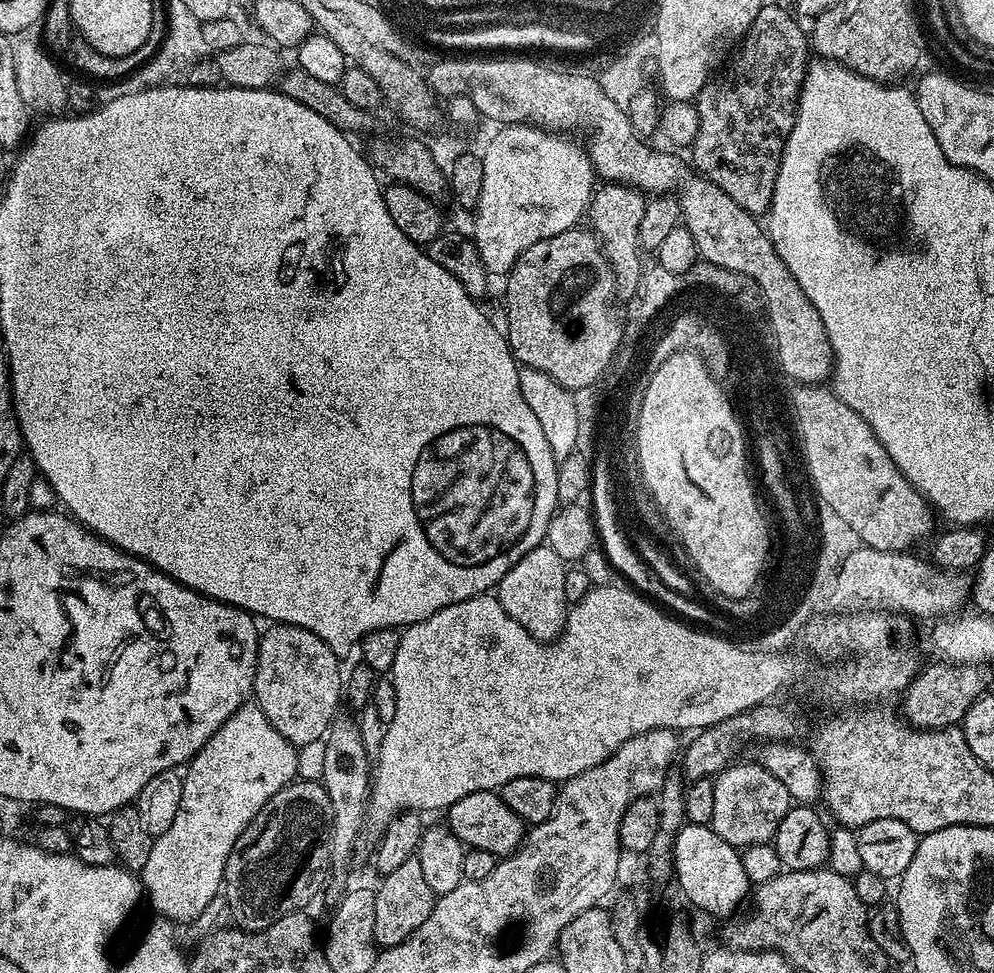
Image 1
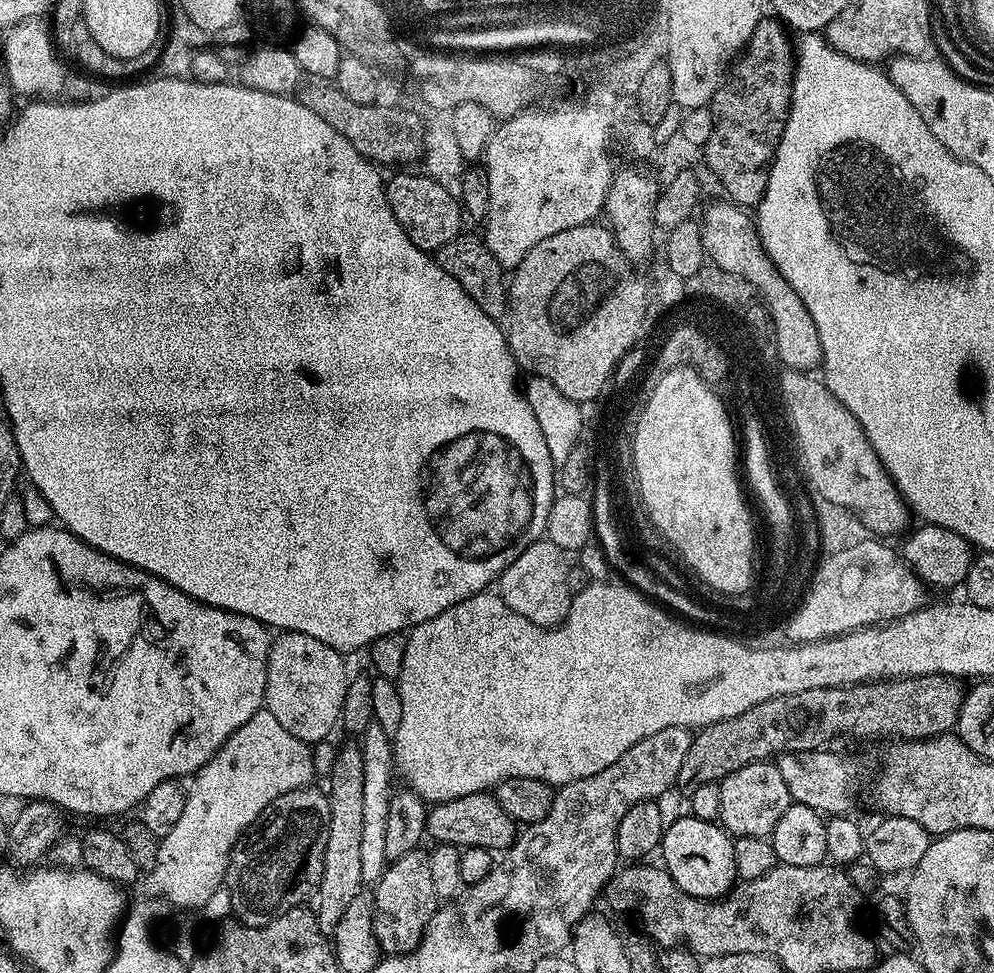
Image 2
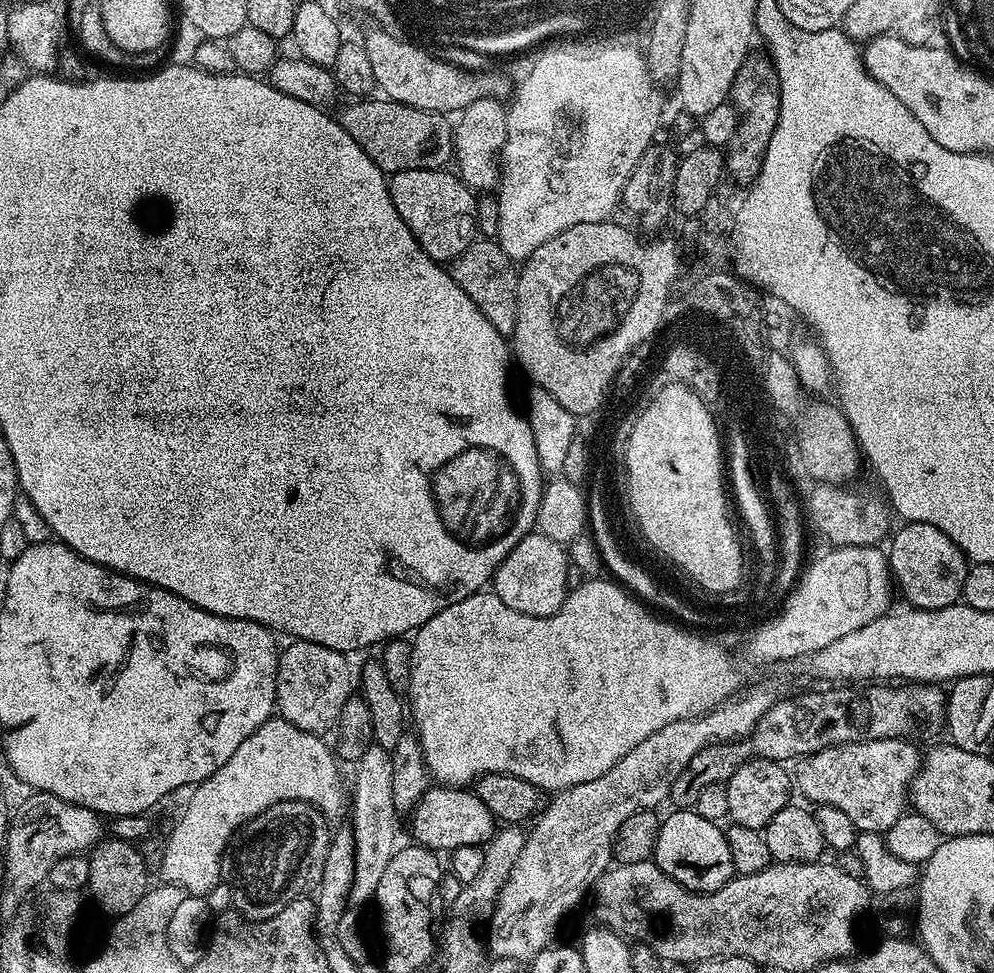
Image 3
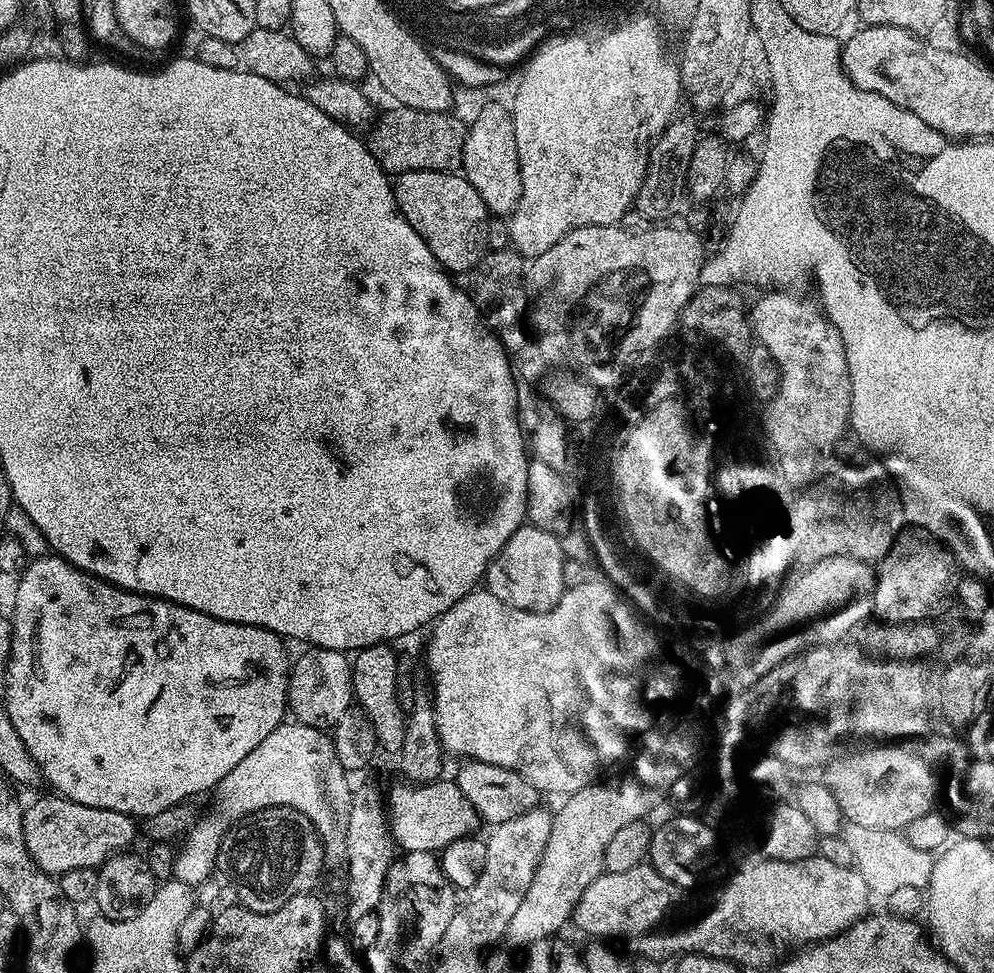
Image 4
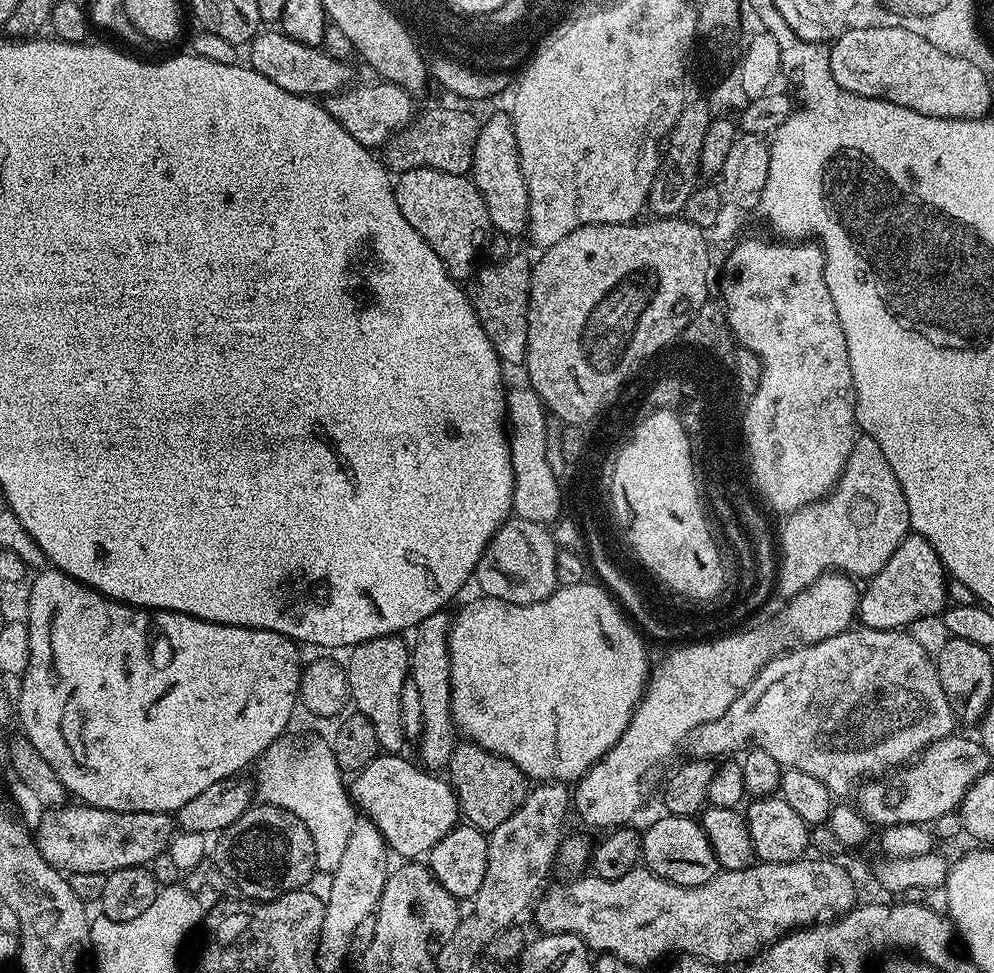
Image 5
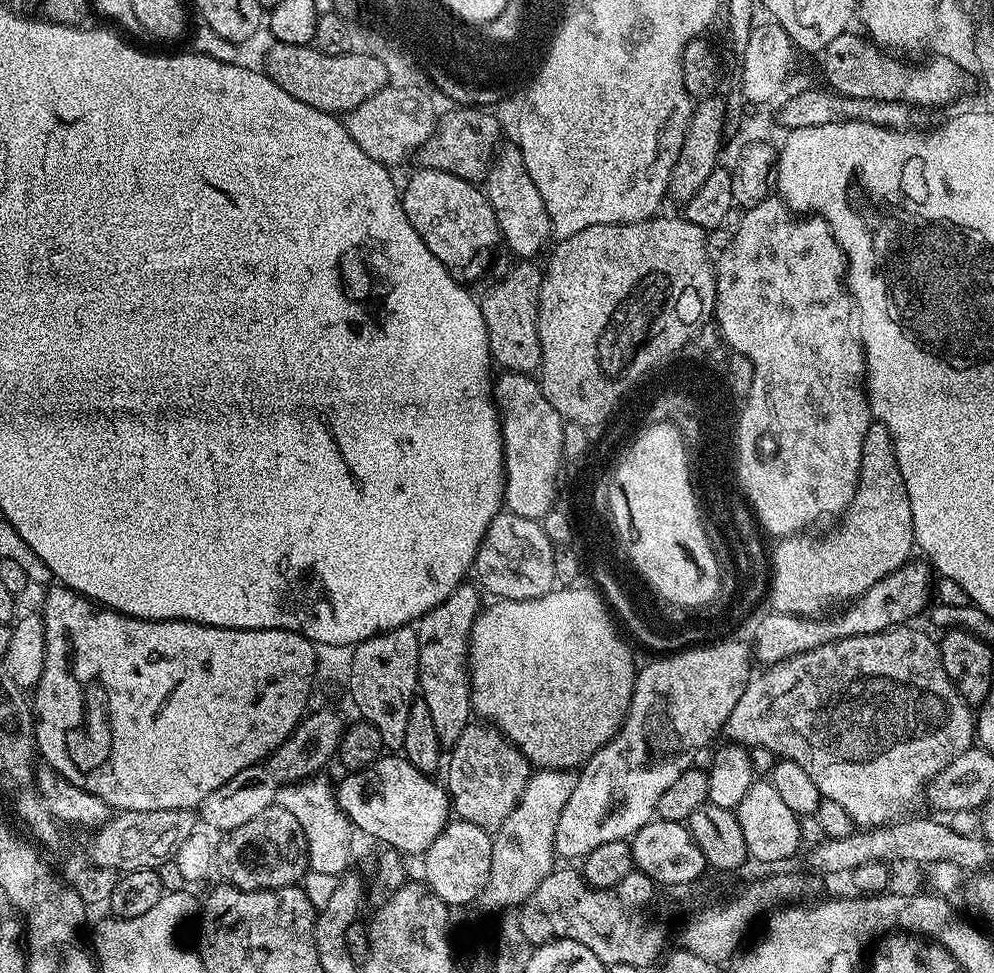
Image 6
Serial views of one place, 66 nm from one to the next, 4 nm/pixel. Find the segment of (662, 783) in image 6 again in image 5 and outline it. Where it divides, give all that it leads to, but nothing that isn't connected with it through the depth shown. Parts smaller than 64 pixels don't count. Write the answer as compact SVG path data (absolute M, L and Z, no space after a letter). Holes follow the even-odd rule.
M843 574L820 576L812 583L811 586L807 588L806 591L800 592L796 596L791 597L791 599L783 605L781 611L775 613L775 615L771 618L765 619L763 622L757 623L755 626L745 627L745 632L740 632L742 630L732 630L727 634L720 634L712 639L701 639L701 644L688 644L692 642L681 643L680 645L684 644L681 648L674 649L673 652L657 666L657 668L655 665L655 667L651 669L648 682L644 690L644 697L641 698L640 705L638 705L635 712L632 713L632 718L626 726L626 730L622 734L622 738L618 738L618 742L614 742L614 746L610 749L610 751L605 754L604 757L602 757L600 761L598 761L595 766L586 773L586 775L581 776L578 783L575 785L575 788L577 788L576 792L574 788L574 812L576 810L577 814L580 815L581 822L588 828L604 828L603 830L611 830L631 825L633 823L632 819L639 814L640 807L643 806L644 799L648 796L648 779L655 774L656 768L662 767L663 764L670 763L671 760L675 758L676 751L678 751L679 748L687 742L687 740L689 743L690 737L693 733L695 733L697 728L702 727L706 722L714 722L718 718L722 718L722 714L726 714L726 710L730 710L730 706L734 703L734 698L738 698L742 695L742 693L744 693L746 686L750 686L750 682L754 682L756 675L760 673L760 671L762 671L762 669L764 669L766 665L775 658L775 656L781 656L783 652L787 652L793 648L806 648L809 644L817 644L826 638L830 638L834 634L849 631L849 629L853 627L854 617L857 615L862 595L861 589L858 587L858 584L856 588L856 584L857 581L853 579L853 577Z

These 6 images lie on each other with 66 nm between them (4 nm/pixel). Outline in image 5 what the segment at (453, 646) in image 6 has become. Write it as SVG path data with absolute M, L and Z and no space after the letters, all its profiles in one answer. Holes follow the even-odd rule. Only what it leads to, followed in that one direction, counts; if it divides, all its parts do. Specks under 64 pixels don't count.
M447 611L430 614L430 618L416 625L416 637L411 637L410 640L410 678L414 686L418 686L418 695L422 702L419 763L433 774L447 769L452 751L458 743L458 733L452 722L452 683L448 657L448 632L452 628L452 620L448 615Z

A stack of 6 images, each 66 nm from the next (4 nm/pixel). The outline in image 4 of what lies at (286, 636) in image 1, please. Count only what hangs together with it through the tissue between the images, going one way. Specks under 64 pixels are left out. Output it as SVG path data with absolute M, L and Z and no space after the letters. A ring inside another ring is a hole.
M310 648L304 652L289 669L289 711L301 724L328 730L353 705L351 661L345 653L325 648Z

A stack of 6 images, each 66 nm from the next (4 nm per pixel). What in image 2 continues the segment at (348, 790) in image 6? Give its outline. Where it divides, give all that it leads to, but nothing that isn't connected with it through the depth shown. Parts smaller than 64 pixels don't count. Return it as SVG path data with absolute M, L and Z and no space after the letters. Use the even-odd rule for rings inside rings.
M488 792L466 794L462 798L454 798L445 804L437 804L429 811L426 832L436 842L451 844L465 848L486 848L493 854L503 853L512 847L518 835L518 825L502 810L495 795Z

